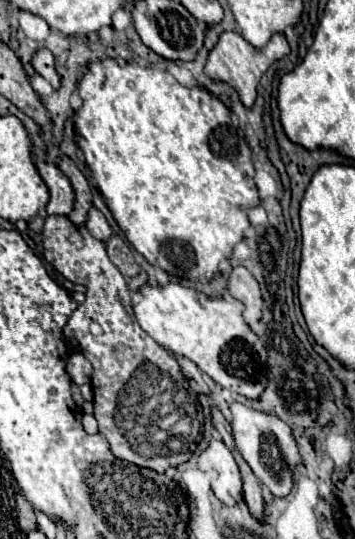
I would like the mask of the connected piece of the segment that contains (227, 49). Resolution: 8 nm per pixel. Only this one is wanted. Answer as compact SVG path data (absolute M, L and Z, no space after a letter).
M228 31L228 33L224 33L224 35L220 37L218 45L210 51L208 63L206 63L206 67L204 67L204 73L206 73L212 81L224 81L224 83L228 83L230 87L234 87L234 89L238 91L238 95L240 95L242 105L244 105L246 109L250 109L250 107L254 105L254 101L256 101L256 87L258 87L258 83L260 83L260 77L268 71L268 67L270 67L274 61L286 57L288 53L290 53L288 41L286 41L286 37L280 35L280 33L272 35L272 39L268 41L266 47L256 49L256 47L252 47L246 39L242 39L242 35L238 35L238 33L234 33L234 31Z

